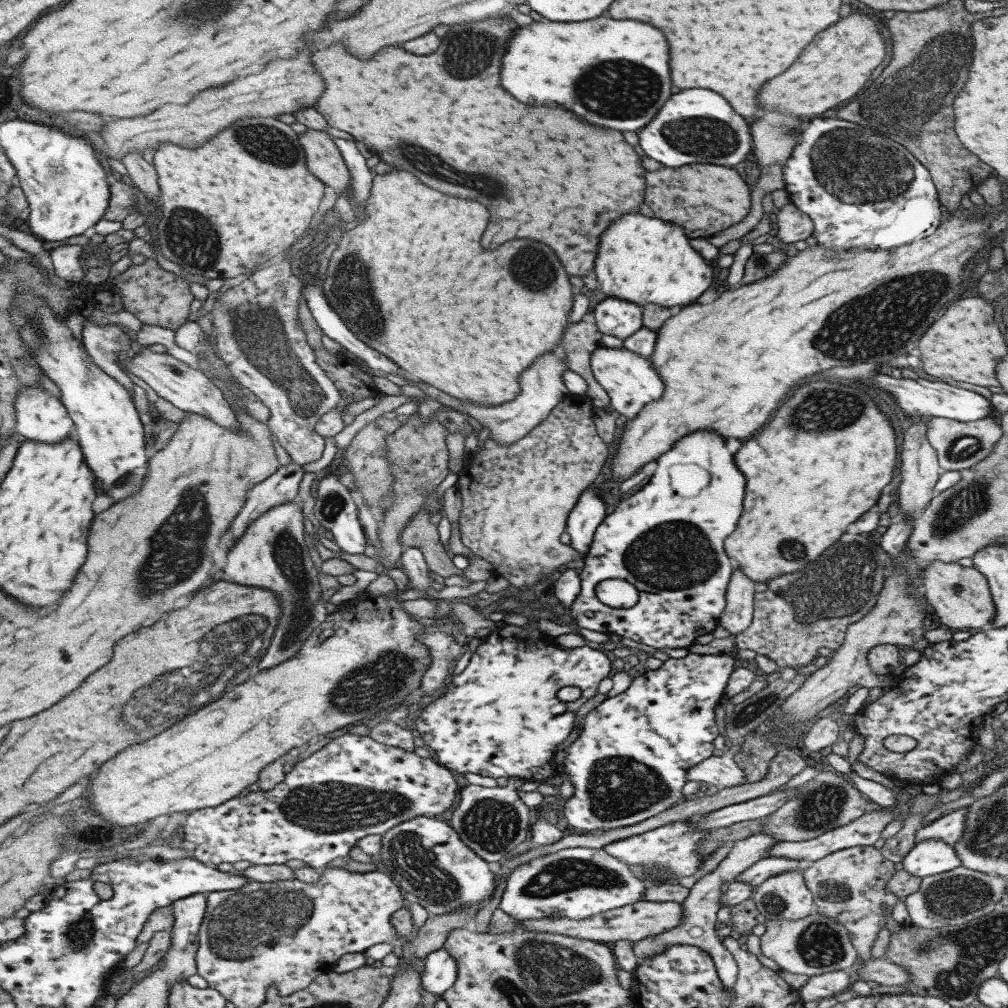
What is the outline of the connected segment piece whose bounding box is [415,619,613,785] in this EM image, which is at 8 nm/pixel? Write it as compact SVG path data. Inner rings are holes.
M527 619L528 625L523 628L515 625L501 626L497 628L492 634L483 633L481 636L482 643L477 646L471 655L467 666L463 671L457 675L452 675L452 679L445 688L445 692L440 697L437 697L433 702L427 704L423 708L419 718L415 720L415 728L417 729L420 738L423 739L423 743L431 748L435 752L434 757L440 766L447 768L449 771L455 771L461 773L463 776L465 773L477 774L483 777L489 778L517 778L524 782L537 782L538 785L545 784L546 780L553 776L559 776L557 773L557 765L553 762L555 756L556 747L562 743L574 726L575 714L578 708L585 703L591 696L596 694L596 688L599 680L610 677L613 673L613 669L610 666L609 659L605 654L599 650L587 647L583 645L577 648L563 649L556 643L552 643L551 639L546 639L540 630L537 629L536 622L531 619ZM563 686L577 686L581 690L580 697L574 702L560 702L555 697L555 692Z

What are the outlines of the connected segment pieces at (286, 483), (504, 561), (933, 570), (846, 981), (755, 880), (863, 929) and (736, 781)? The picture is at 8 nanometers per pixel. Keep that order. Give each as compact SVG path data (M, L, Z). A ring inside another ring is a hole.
M289 463L279 466L271 476L254 484L249 490L249 496L243 506L232 520L230 529L233 534L232 542L235 542L244 533L245 527L252 520L265 513L266 510L287 501L297 500L296 494L297 488L299 488L297 484L303 474L301 465Z
M567 394L549 414L518 441L498 445L487 435L482 435L477 450L468 456L466 464L457 473L454 486L461 495L458 531L463 546L493 564L497 574L516 587L533 584L551 574L558 566L582 560L584 553L569 545L561 544L559 534L565 530L565 518L575 506L577 496L587 488L607 458L608 446L598 436L594 422L594 410L590 398Z
M934 560L922 571L924 599L935 614L935 620L949 629L990 629L994 617L994 602L986 578L973 567L961 567L956 562Z
M846 969L818 974L805 979L803 987L797 992L801 1002L818 1001L830 997L844 997L851 984L851 971Z
M763 858L752 864L747 870L738 874L735 881L748 884L751 888L755 888L764 880L775 874L781 874L788 870L800 870L801 862L799 860L789 860L789 858Z
M853 846L837 850L801 871L805 886L810 890L814 910L837 921L848 930L856 954L856 964L870 959L869 950L877 932L885 926L885 913L901 900L886 886L893 876L893 863L883 859L873 846Z
M731 740L731 747L722 756L709 756L695 767L687 770L688 781L694 781L704 786L715 786L718 790L745 784L743 772L738 768L733 756L739 751L739 740Z

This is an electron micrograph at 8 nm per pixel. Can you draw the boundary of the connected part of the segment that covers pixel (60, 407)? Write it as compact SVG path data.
M39 387L20 392L16 415L16 432L27 439L56 443L74 434L73 418L62 399Z

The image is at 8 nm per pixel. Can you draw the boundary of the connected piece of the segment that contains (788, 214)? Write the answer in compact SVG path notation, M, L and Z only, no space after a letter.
M787 202L778 208L775 216L777 239L783 244L791 246L797 241L803 241L812 235L811 219L802 213L793 203Z

